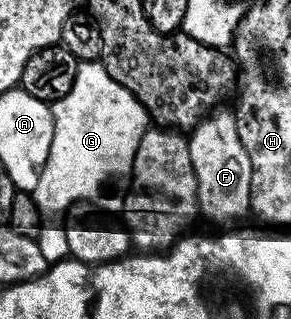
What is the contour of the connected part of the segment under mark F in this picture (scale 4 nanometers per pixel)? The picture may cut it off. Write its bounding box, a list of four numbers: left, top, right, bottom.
[188,108,252,221]

